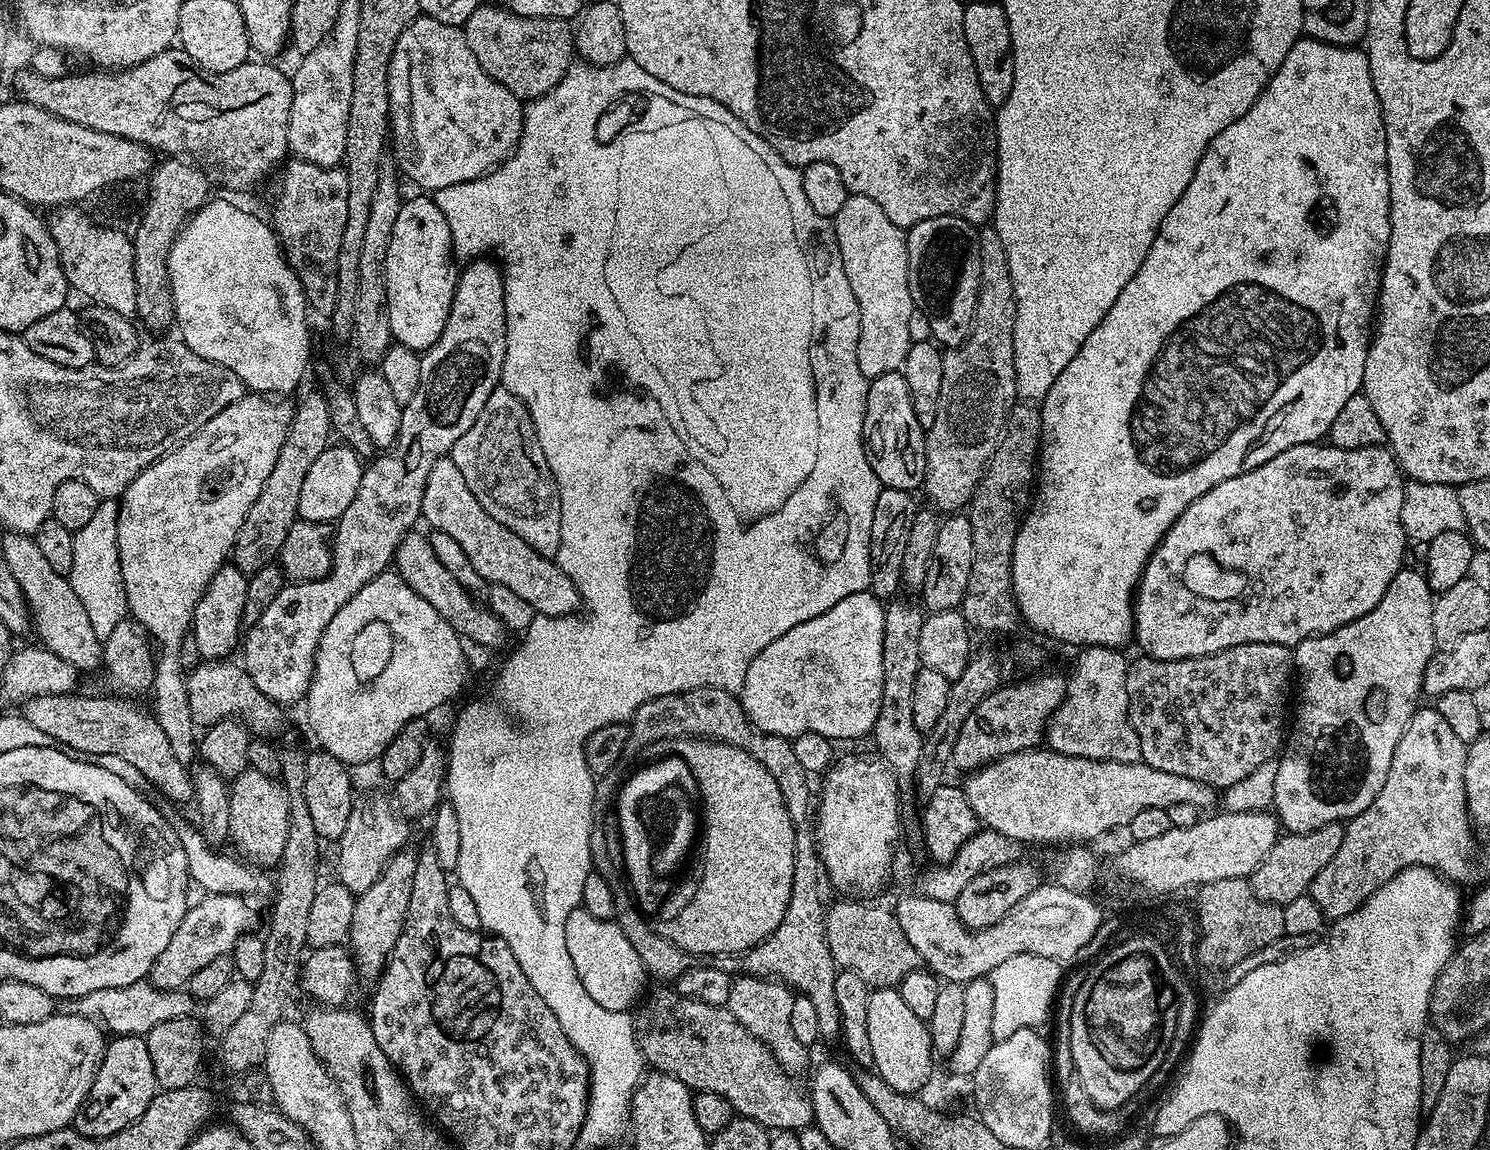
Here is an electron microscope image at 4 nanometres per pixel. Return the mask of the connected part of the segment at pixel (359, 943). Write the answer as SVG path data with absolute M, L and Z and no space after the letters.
M405 850L394 854L394 858L386 862L384 873L378 878L378 882L374 882L370 890L356 896L354 922L350 922L350 934L346 944L356 962L356 971L361 977L379 977L384 971L384 965L388 963L388 956L402 934L406 906L410 906L410 889L414 886L415 866L415 851Z

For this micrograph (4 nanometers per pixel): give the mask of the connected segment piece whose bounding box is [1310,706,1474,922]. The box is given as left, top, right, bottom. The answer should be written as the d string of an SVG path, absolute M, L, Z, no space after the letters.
M1425 706L1417 707L1416 713L1412 715L1410 722L1406 726L1406 730L1402 734L1402 738L1398 738L1398 746L1394 750L1394 758L1390 758L1390 774L1386 774L1386 786L1382 786L1378 798L1374 798L1374 802L1370 802L1370 806L1366 806L1366 810L1362 810L1362 814L1358 814L1353 820L1347 821L1344 837L1342 838L1342 846L1338 846L1338 854L1334 854L1334 858L1330 858L1330 862L1326 862L1326 866L1322 866L1318 878L1314 878L1310 889L1311 898L1321 908L1322 916L1329 921L1338 921L1346 914L1358 910L1358 906L1362 906L1367 902L1370 898L1370 894L1377 892L1383 884L1390 882L1390 878L1394 878L1402 870L1406 870L1407 868L1432 868L1445 878L1455 877L1455 872L1460 868L1460 859L1467 854L1468 847L1472 844L1474 825L1472 821L1468 819L1466 790L1464 789L1466 745L1462 742L1462 738L1458 738L1450 731L1450 725L1442 719L1442 714L1436 712L1435 707L1424 707Z

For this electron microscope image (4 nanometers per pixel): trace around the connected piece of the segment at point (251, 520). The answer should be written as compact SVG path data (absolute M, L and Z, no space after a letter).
M319 391L312 392L300 405L295 405L288 437L286 442L282 442L278 462L274 462L274 470L270 470L270 478L266 478L262 494L258 494L254 506L250 506L250 514L246 514L246 522L242 522L242 530L238 530L236 544L230 553L231 563L238 570L251 574L262 570L279 557L282 542L286 542L290 526L298 519L298 493L302 490L306 473L318 459L318 454L330 447L333 436L330 406L323 394Z

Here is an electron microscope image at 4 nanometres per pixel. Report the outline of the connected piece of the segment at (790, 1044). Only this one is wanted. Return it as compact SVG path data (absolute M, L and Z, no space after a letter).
M737 975L730 986L730 998L727 1005L730 1014L754 1034L762 1043L768 1045L768 1049L774 1054L774 1058L784 1067L785 1072L797 1074L807 1073L809 1049L798 1038L794 1038L790 1026L790 1009L794 1006L794 992L787 984L778 980L762 976Z

